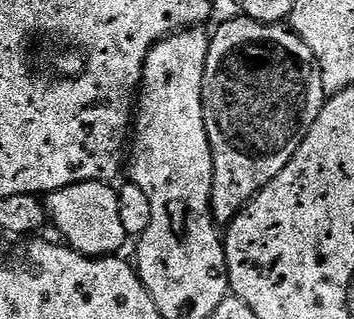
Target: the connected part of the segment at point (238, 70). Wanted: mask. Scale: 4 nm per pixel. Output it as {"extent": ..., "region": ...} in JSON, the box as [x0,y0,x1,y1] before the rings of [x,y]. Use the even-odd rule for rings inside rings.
{"extent":[202,18,326,226],"region":[[[241,18],[242,20],[225,19],[220,29],[211,33],[208,41],[208,53],[206,54],[206,70],[202,74],[202,106],[204,107],[204,121],[206,122],[206,134],[210,142],[212,151],[212,219],[217,225],[227,226],[232,223],[236,215],[243,210],[257,194],[264,189],[282,170],[286,170],[286,162],[294,158],[298,146],[302,146],[302,138],[314,126],[318,114],[324,109],[326,93],[320,67],[316,64],[316,59],[312,53],[312,45],[307,39],[304,40],[295,31],[287,32],[286,27],[277,24],[264,24],[261,21]]]}

